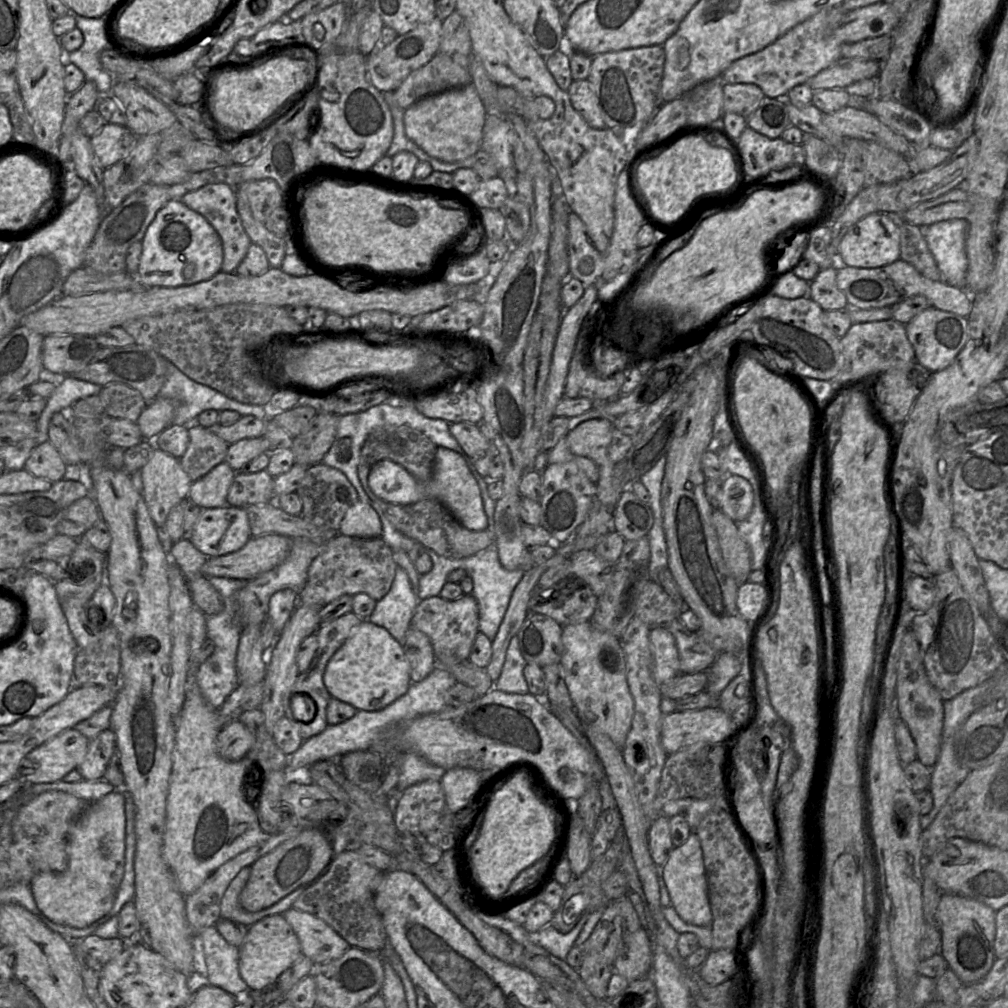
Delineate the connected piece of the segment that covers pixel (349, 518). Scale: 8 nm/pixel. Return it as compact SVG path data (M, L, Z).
M359 500L346 512L338 532L354 538L379 538L382 523L372 507Z

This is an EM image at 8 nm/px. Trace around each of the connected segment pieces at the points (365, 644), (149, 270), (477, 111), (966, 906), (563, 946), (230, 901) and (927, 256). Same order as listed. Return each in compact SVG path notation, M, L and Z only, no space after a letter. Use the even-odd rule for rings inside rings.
M362 620L331 657L323 681L332 698L365 711L385 708L404 695L411 684L403 645L385 628L368 620Z
M180 199L169 200L156 213L142 239L137 275L146 288L179 287L207 281L221 271L223 245L212 225Z
M471 82L463 87L428 95L404 111L406 136L429 156L454 163L475 155L482 148L486 110Z
M941 893L937 914L941 934L940 954L948 966L965 984L973 984L983 979L996 959L993 950L996 911L972 898L952 893Z
M588 916L581 917L575 927L567 933L561 933L549 924L536 934L531 935L531 940L553 956L564 960L574 946L574 942L583 929L587 919Z
M250 866L242 868L229 884L221 900L220 918L229 919L250 927L271 914L283 914L285 912L283 909L289 906L289 902L292 900L295 901L304 889L309 886L303 885L295 889L280 901L264 910L248 912L241 907L239 903L239 895L249 879L250 872Z
M904 220L898 221L900 258L913 265L923 276L934 281L941 281L942 274L920 227Z

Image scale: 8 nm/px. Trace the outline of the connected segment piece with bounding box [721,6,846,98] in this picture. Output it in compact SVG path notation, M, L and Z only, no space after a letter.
M836 6L813 15L762 50L734 61L721 75L721 81L724 84L755 84L766 97L785 97L793 87L806 83L842 57L842 44L846 43L835 38L833 31L845 13Z

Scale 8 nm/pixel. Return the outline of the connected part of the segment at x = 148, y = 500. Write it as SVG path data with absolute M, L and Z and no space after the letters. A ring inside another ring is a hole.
M156 448L141 468L142 496L156 527L164 526L171 509L188 498L191 479L178 458Z

